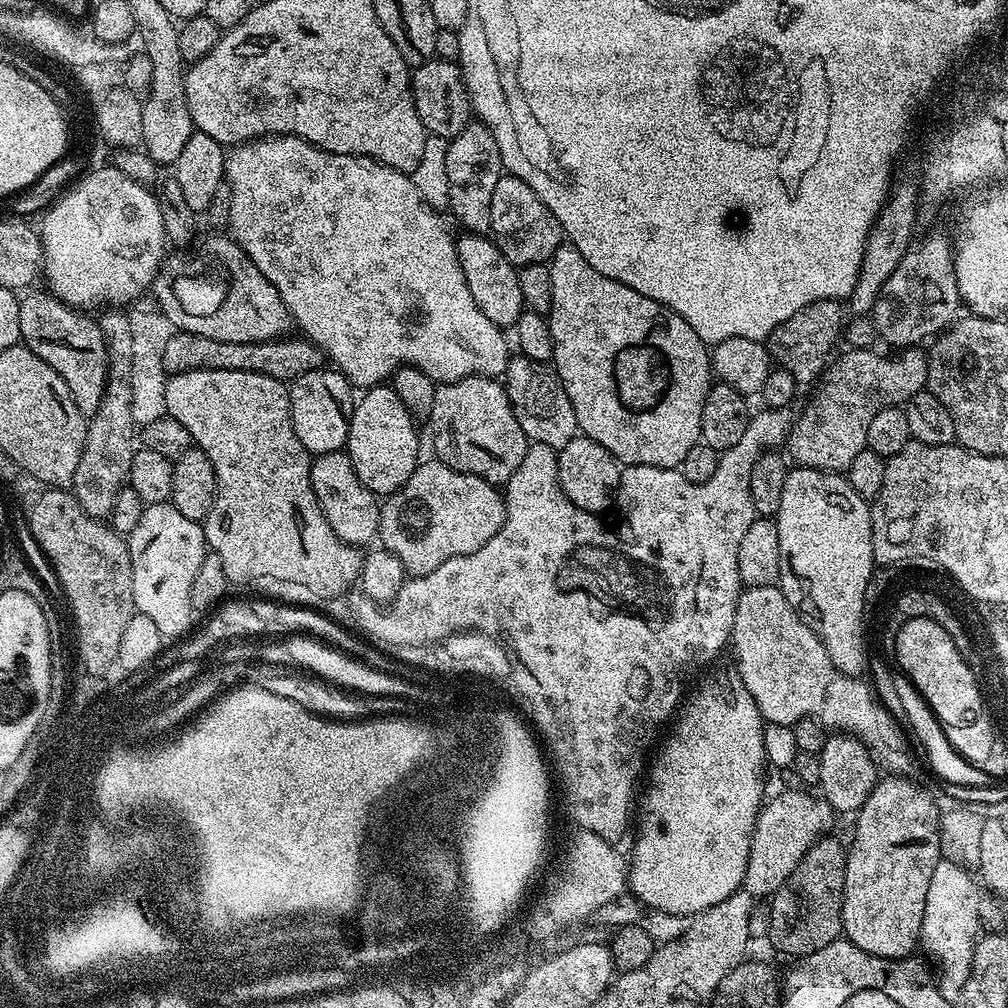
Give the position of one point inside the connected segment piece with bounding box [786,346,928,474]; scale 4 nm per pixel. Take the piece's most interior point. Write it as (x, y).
(830, 431)

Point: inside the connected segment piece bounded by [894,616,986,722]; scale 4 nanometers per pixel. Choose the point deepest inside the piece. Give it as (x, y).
(928, 652)

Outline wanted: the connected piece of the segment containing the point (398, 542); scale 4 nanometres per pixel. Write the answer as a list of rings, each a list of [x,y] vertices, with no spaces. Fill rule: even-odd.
[[[438,458],[431,459],[417,463],[408,481],[383,501],[380,510],[379,543],[401,560],[412,578],[430,574],[442,562],[486,546],[504,521],[505,497],[497,485],[462,474]]]

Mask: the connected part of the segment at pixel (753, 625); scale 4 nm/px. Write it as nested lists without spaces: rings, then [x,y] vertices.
[[[758,586],[741,591],[740,601],[736,604],[730,648],[736,651],[735,671],[739,672],[741,682],[746,686],[746,690],[750,690],[760,715],[769,725],[793,726],[804,717],[812,717],[825,729],[859,736],[868,745],[881,769],[888,768],[884,770],[892,774],[907,773],[912,760],[908,757],[907,746],[904,745],[904,732],[896,725],[895,718],[880,705],[879,698],[872,693],[870,685],[863,684],[863,679],[848,676],[833,666],[820,637],[813,632],[811,625],[804,622],[779,587]]]

